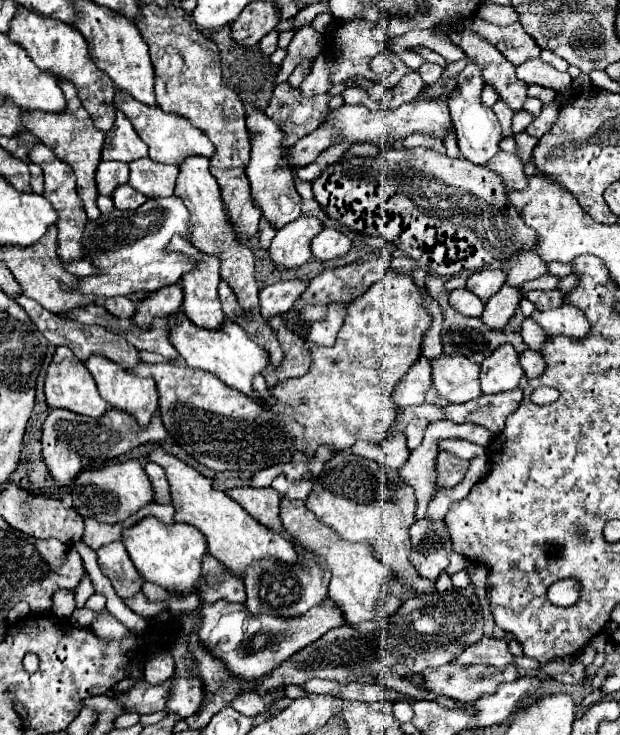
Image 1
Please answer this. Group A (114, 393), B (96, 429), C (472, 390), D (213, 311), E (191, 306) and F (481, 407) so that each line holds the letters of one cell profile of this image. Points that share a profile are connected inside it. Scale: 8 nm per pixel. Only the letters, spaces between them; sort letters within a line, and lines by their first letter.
A
B
C
D E
F

